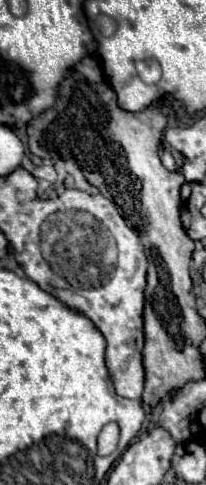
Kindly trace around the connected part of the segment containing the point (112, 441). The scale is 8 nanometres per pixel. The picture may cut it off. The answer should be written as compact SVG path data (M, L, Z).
M107 423L97 439L97 455L111 455L119 441L119 427L117 423Z

